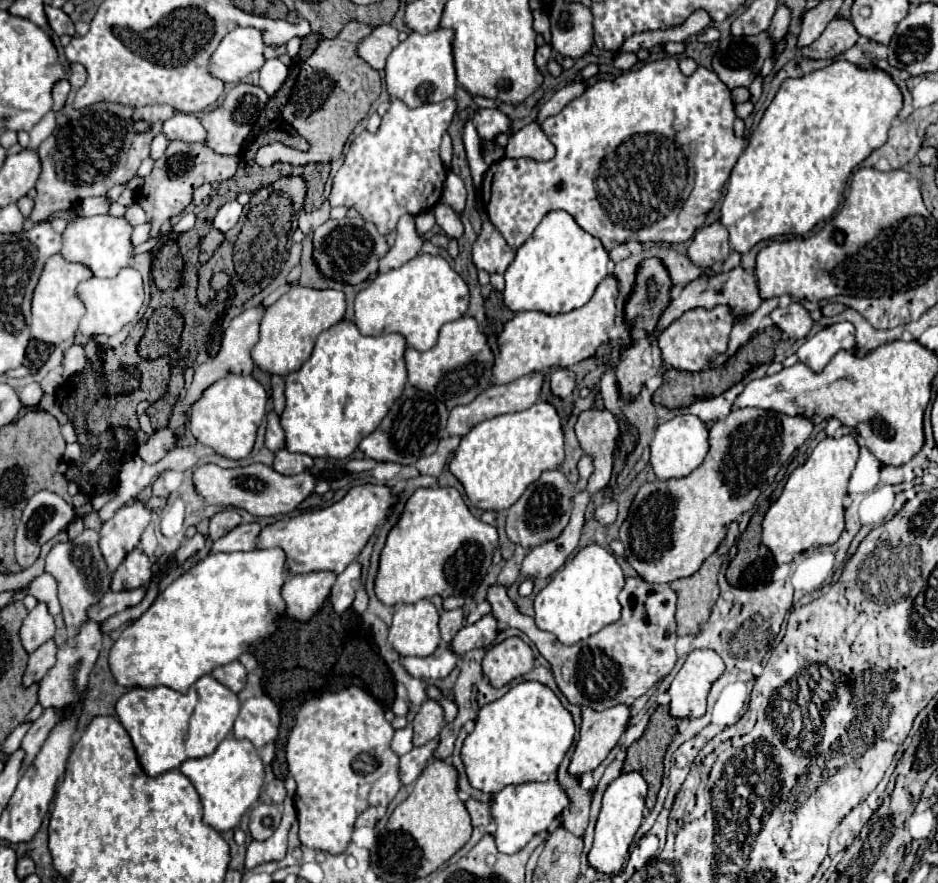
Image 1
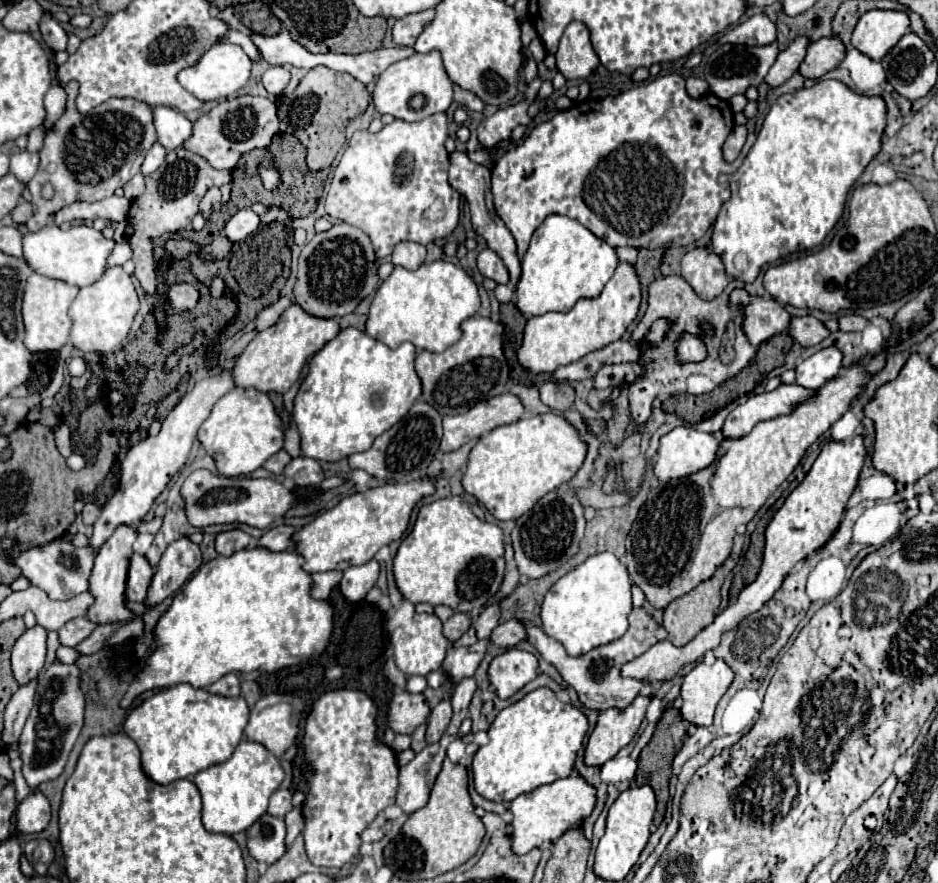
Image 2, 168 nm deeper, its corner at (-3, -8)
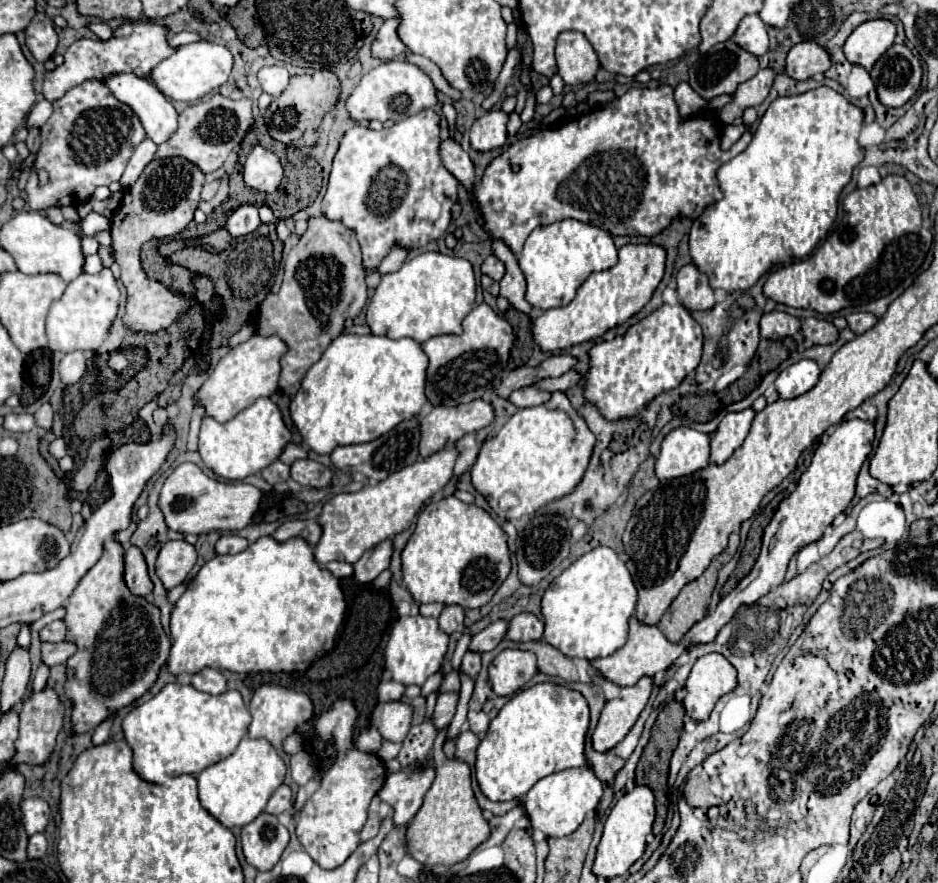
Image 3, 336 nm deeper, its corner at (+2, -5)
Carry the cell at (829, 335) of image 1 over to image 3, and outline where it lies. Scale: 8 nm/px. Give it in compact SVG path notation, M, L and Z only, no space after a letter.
M799 360L785 368L775 380L775 388L781 398L795 398L811 390L821 376L821 366L815 360Z

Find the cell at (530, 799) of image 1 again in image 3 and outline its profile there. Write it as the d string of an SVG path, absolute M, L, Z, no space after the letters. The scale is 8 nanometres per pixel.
M579 766L579 768L567 768L541 778L521 798L521 806L527 812L531 830L539 828L549 838L563 838L579 828L583 818L597 808L601 796L603 796L603 786L593 774L593 770L589 766Z

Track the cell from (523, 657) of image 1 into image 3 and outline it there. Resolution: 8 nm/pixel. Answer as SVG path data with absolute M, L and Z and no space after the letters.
M503 650L489 664L489 680L497 696L511 696L515 690L523 688L535 672L535 654L525 650Z

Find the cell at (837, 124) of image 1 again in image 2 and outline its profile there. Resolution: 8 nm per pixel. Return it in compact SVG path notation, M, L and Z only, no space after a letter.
M818 81L810 89L778 97L746 159L734 173L728 175L732 195L722 205L712 229L710 251L722 259L726 275L740 279L742 283L752 283L766 263L822 245L826 235L842 217L850 187L880 151L884 127L884 99L858 95L842 81Z

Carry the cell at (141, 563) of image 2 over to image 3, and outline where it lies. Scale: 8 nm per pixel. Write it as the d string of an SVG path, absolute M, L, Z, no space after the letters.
M131 546L125 552L125 582L131 594L135 596L147 596L153 590L153 582L147 574L145 558L141 556L141 550L137 546Z

